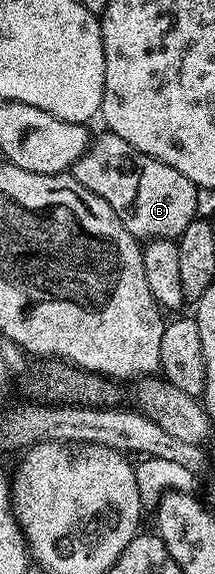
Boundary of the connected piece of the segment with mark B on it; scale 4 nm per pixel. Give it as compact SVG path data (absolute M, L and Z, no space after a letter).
M107 130L101 132L101 136L97 140L95 137L89 143L88 150L70 169L71 176L78 182L82 182L82 186L86 186L86 190L94 190L94 194L98 194L98 198L104 199L110 205L110 210L114 210L114 214L118 214L122 226L126 226L128 233L137 240L141 242L155 239L175 241L182 234L182 230L186 230L186 226L190 226L190 222L197 219L196 195L198 195L198 189L196 184L190 182L190 178L186 178L186 174L178 174L178 170L174 170L174 166L166 166L166 162L158 162L154 158L142 154L142 150L130 146L130 142L126 142L126 138L118 138L118 134Z

